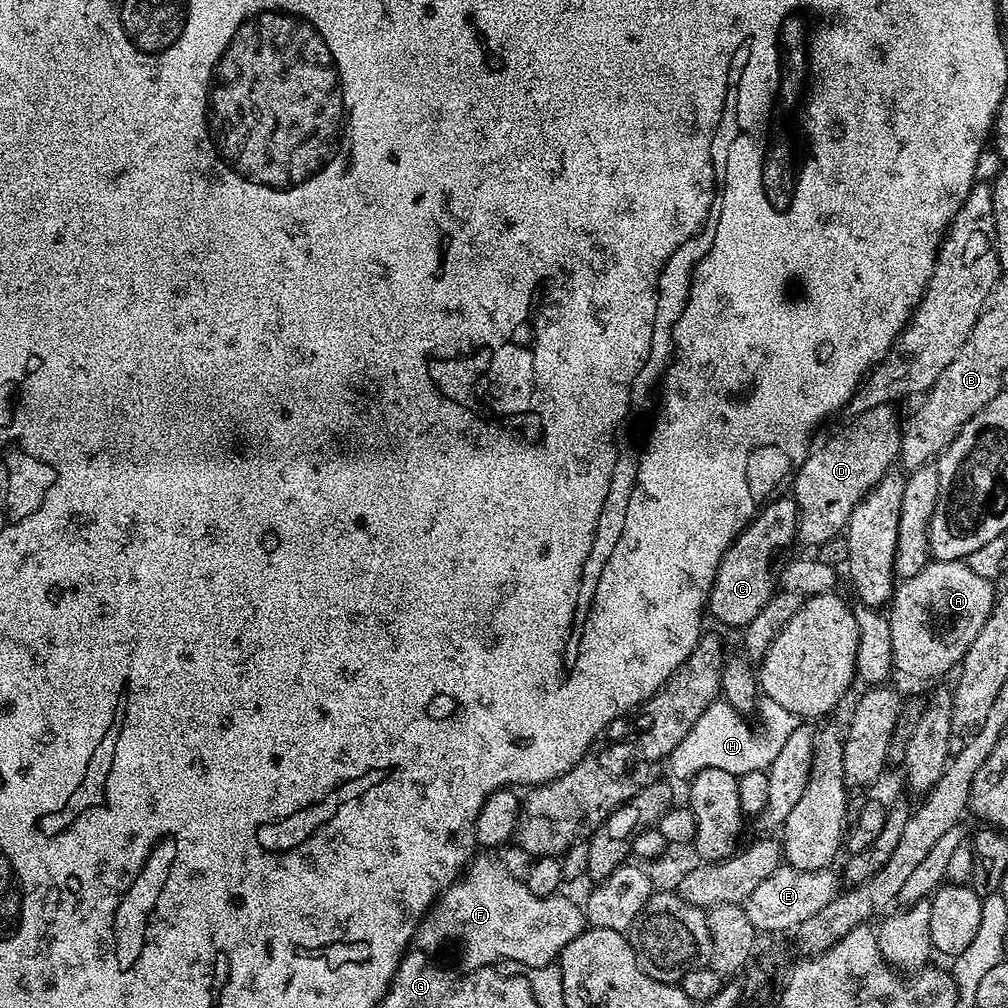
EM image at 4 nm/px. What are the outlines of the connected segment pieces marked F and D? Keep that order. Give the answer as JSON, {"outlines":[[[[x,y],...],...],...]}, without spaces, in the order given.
{"outlines":[[[[482,852],[478,855],[475,855],[472,860],[469,861],[467,868],[461,873],[461,877],[458,880],[455,880],[454,883],[450,885],[450,887],[444,889],[441,892],[439,899],[435,901],[433,906],[436,907],[436,932],[434,932],[434,942],[432,944],[436,944],[438,940],[443,942],[444,944],[452,942],[460,941],[462,944],[462,964],[460,964],[461,969],[463,971],[468,972],[476,972],[480,968],[491,967],[497,965],[498,958],[502,958],[501,961],[515,961],[519,964],[519,967],[522,968],[544,968],[549,965],[553,965],[562,953],[562,950],[566,946],[564,942],[560,942],[560,926],[550,926],[550,922],[544,918],[542,920],[542,912],[538,912],[538,908],[572,908],[575,905],[575,901],[570,899],[568,896],[564,896],[564,894],[557,894],[553,897],[542,897],[538,895],[534,895],[530,893],[530,890],[521,879],[518,879],[510,874],[508,870],[505,868],[502,861],[494,858],[492,860],[489,856],[489,853]]],[[[883,404],[859,413],[848,432],[809,451],[790,489],[796,502],[796,534],[801,545],[819,546],[841,535],[848,527],[850,514],[854,514],[854,506],[864,500],[883,476],[893,471],[900,455],[902,431],[902,420],[896,417],[896,410],[893,405]]]]}

